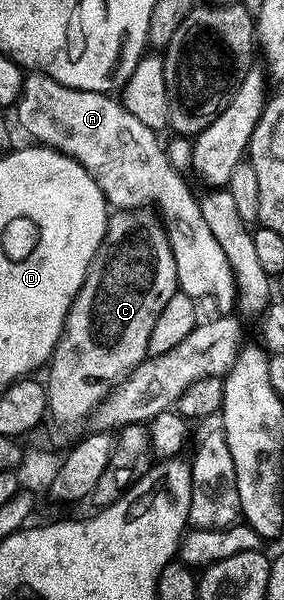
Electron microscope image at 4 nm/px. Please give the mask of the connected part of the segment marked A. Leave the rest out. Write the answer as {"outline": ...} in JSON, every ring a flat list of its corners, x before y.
{"outline":[[37,72,27,73,25,77,23,77,22,90,18,94,18,100,16,103,16,111,17,110,18,110,18,122,20,125,23,126,24,129,27,130,28,133,31,134,32,137,34,137,31,139,33,139,35,143,38,143,44,146,50,146,53,150,59,150,61,154,69,154,71,158,75,158,75,160,78,161,78,163,80,163,81,166,84,167,84,169,86,169,88,173,90,173,90,175,92,176,92,180,96,180,96,184,100,188,100,192,106,198,107,203,109,203,109,205,113,207,114,210,137,210,139,208,150,208,150,207,156,208,157,213,160,215,161,221,165,225,166,233,170,235,170,247,172,248,172,256,176,260,176,276,178,277,179,291,182,291,183,293,188,295,190,298,193,298,195,300,202,300,202,298,211,298,211,300,214,301,215,304,218,305,220,309,222,309,222,310,219,310,222,312,230,312,235,309,236,303,238,301,238,285,234,282,234,273,232,272,232,268,228,264,228,256,224,256,224,248,220,248,219,242,216,241,216,236,212,236,212,232,208,228,208,224,205,222,204,216,200,216,200,208,198,207,198,198,196,197,196,194,193,194,193,192,190,191,189,184,186,183,184,179,182,179,182,178,185,178,183,176,183,173,181,171,178,171,177,168,174,167,173,164,171,164,170,157,166,155,163,143,161,144,158,143,159,135,156,133,155,130,153,130,152,128,148,128,148,124,140,124,140,120,136,120,136,116,132,116,132,112,128,112,126,110,126,107,122,105,121,101,119,101,117,97,111,96,110,94,101,94,100,92,92,92,91,90,81,90,80,88,68,88,64,84,60,84,56,80,52,80,50,77,47,76,47,74,40,74]]}

